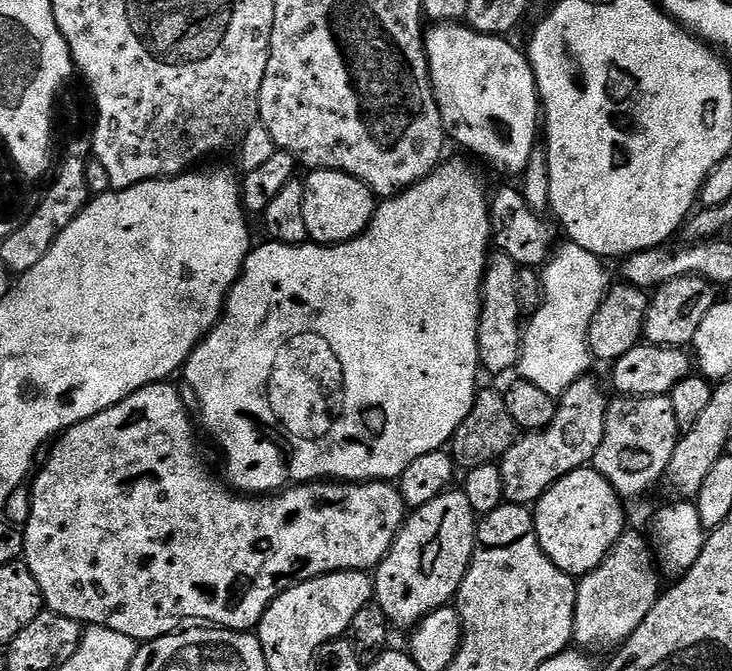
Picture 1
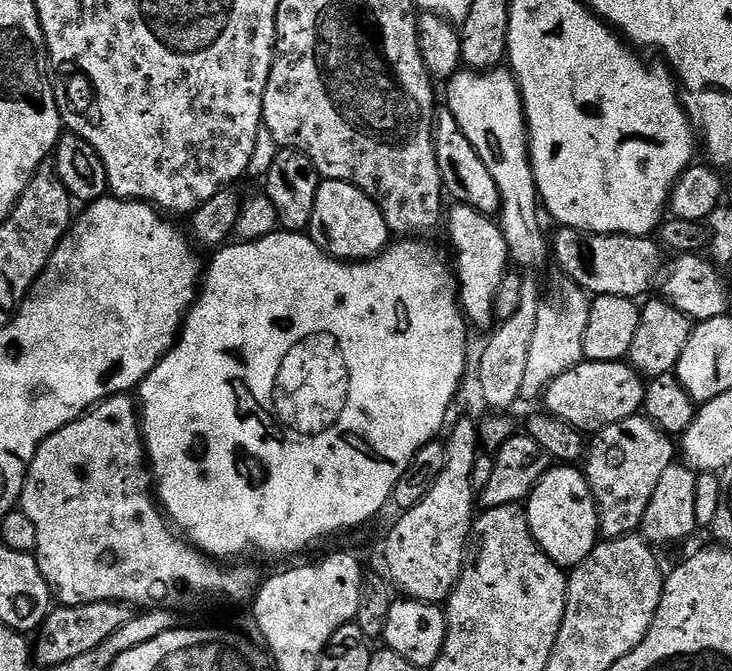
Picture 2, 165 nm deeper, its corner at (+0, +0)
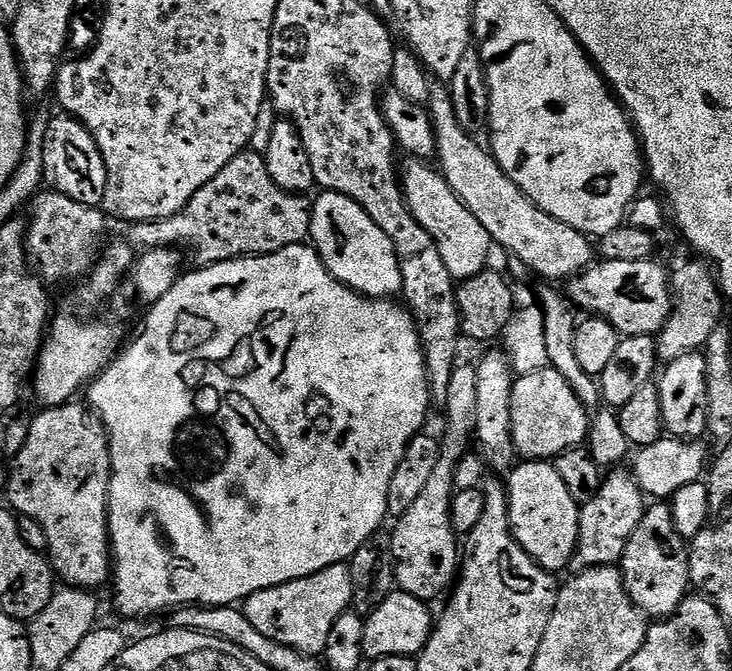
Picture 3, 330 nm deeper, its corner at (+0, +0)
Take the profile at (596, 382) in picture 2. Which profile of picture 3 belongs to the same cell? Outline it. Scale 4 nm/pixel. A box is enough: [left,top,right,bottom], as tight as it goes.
[510,366,590,461]

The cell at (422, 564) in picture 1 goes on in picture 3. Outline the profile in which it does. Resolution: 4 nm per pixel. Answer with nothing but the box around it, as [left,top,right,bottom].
[391,363,478,602]

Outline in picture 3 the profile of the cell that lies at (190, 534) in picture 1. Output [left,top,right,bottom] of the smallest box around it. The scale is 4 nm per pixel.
[8,402,112,590]

